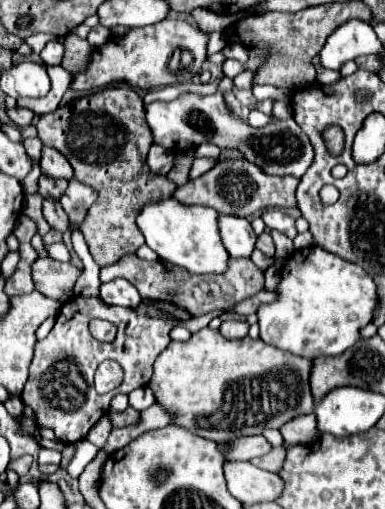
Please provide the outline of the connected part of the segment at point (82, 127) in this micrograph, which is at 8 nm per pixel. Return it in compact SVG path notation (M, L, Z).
M126 88L102 90L40 116L36 128L38 138L46 146L56 148L68 158L74 168L74 178L98 190L98 200L80 226L94 262L98 266L108 266L126 254L134 254L144 244L136 226L138 212L148 200L170 198L176 188L166 176L154 174L146 166L146 154L152 140L144 118L142 98Z

